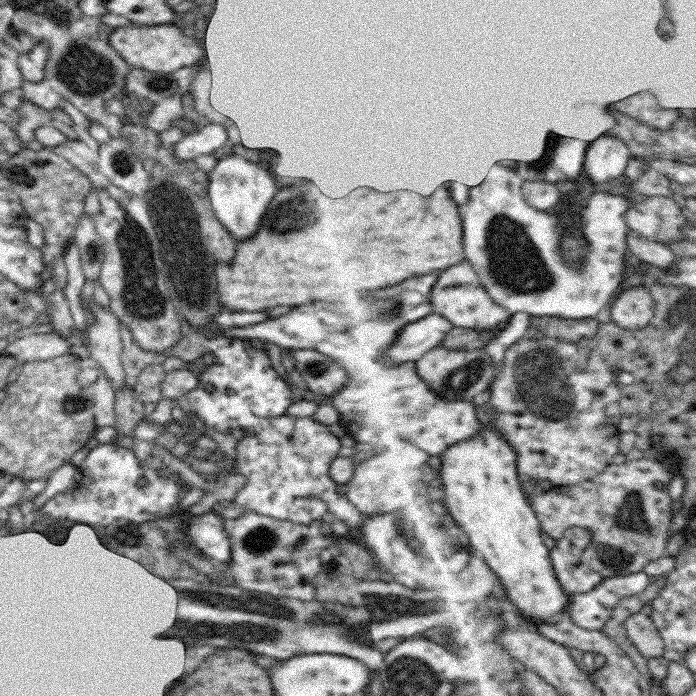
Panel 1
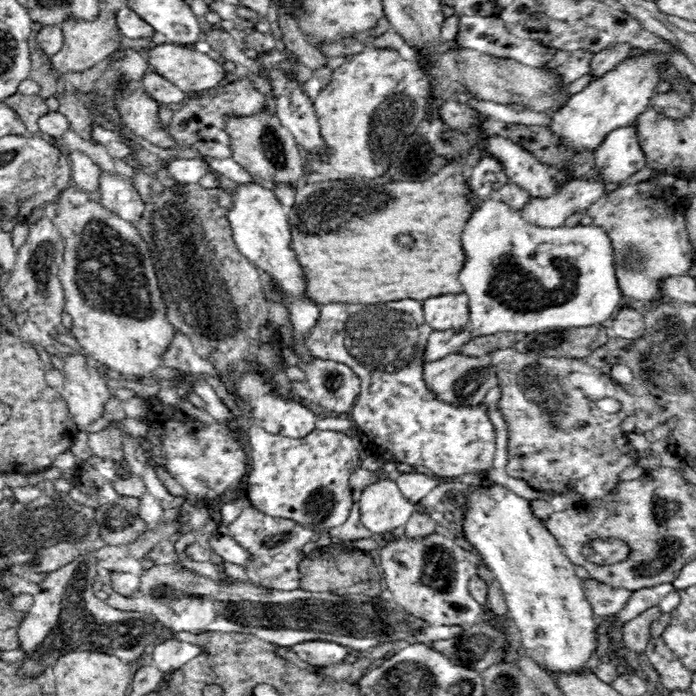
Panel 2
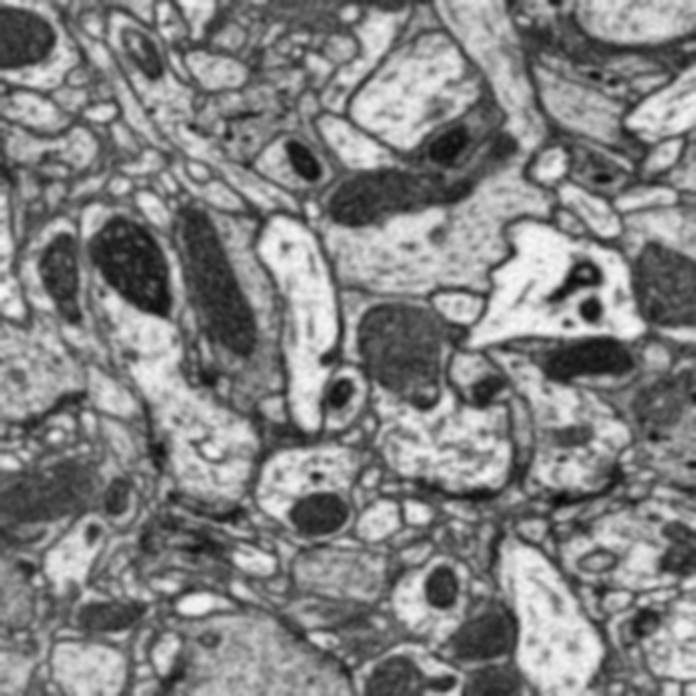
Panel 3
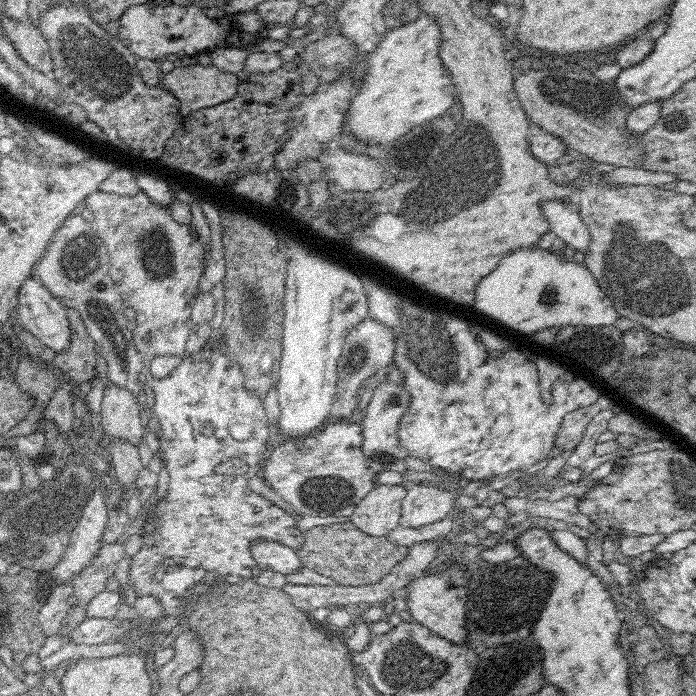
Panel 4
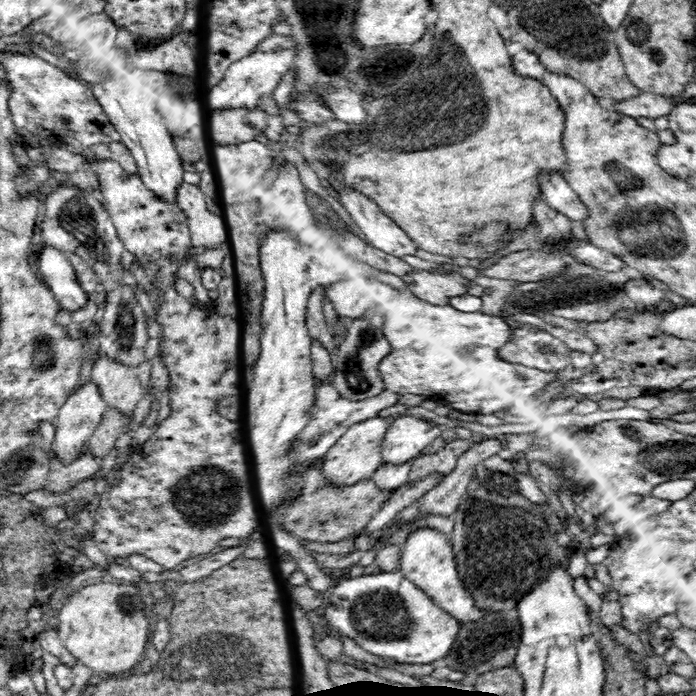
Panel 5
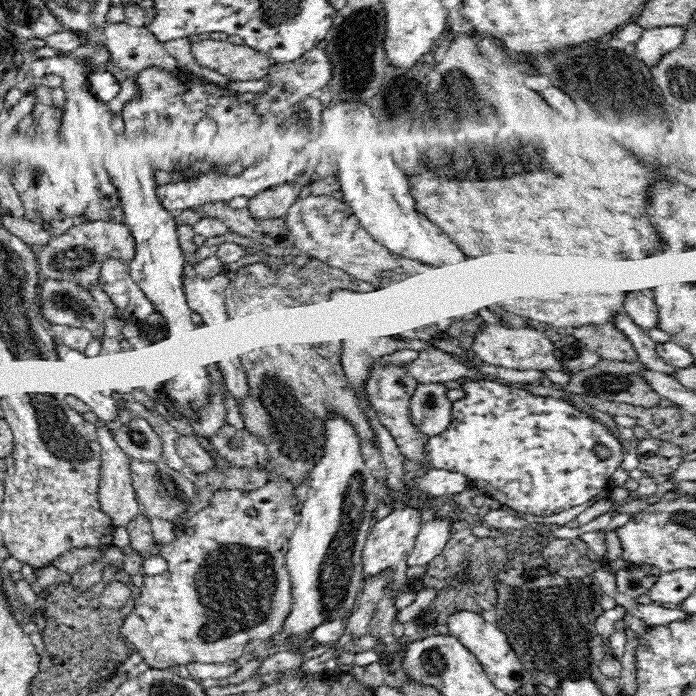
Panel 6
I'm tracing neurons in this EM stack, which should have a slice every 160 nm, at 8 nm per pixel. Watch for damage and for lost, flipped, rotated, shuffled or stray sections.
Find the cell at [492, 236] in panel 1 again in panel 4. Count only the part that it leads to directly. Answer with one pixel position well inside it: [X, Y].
[525, 292]

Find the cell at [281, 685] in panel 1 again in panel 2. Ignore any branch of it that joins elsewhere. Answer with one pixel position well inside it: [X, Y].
[317, 652]

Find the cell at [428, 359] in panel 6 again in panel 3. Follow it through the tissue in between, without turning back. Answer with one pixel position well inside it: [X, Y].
[346, 395]

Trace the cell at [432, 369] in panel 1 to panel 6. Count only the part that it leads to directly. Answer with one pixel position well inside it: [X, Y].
[524, 348]

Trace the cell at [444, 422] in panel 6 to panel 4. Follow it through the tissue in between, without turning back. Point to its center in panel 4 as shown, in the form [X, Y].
[383, 453]

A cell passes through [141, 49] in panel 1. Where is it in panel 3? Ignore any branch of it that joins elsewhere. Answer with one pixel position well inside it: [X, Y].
[215, 72]

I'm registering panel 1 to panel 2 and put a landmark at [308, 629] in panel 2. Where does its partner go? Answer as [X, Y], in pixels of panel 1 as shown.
[328, 645]

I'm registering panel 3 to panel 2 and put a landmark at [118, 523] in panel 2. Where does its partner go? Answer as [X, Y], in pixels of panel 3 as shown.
[122, 503]

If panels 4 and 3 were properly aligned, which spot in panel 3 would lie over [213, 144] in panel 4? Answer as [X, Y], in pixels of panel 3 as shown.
[238, 131]

